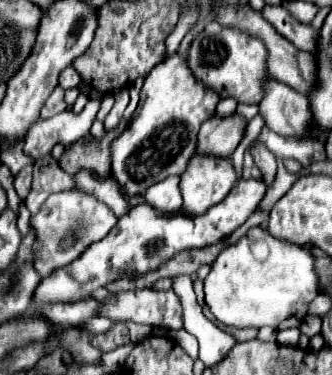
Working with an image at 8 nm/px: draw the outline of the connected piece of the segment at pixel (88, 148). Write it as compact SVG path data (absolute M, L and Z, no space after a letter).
M119 125L115 131L105 133L105 137L101 141L93 139L89 145L81 145L81 141L73 143L73 147L61 155L59 167L69 175L79 171L81 167L89 167L89 169L97 171L97 175L101 175L105 179L113 179L109 149L111 149L111 143L121 135L123 129L125 127Z

